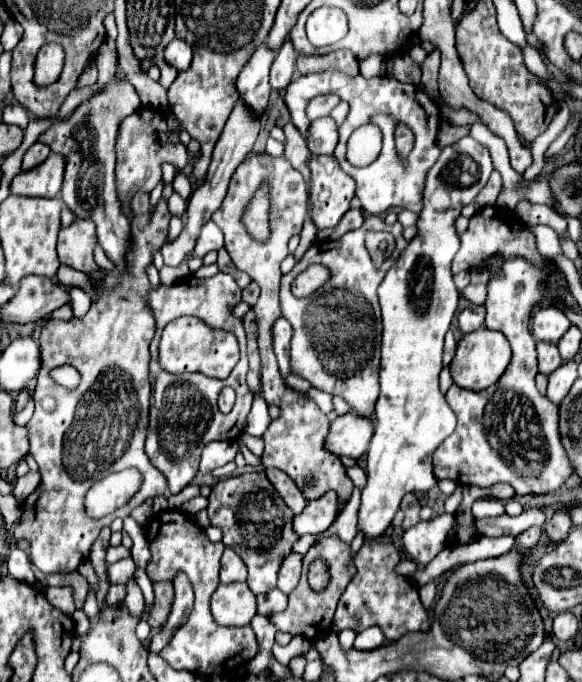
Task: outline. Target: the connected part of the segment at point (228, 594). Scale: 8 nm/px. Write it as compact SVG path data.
M247 583L219 585L211 597L211 613L219 625L245 627L257 615L255 595Z

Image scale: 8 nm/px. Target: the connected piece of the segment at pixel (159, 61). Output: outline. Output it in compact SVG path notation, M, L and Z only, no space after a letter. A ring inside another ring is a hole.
M155 55L155 57L146 58L141 61L141 67L148 69L151 65L157 65L161 69L161 85L163 87L169 87L173 83L173 79L177 77L177 69L173 69L161 55Z

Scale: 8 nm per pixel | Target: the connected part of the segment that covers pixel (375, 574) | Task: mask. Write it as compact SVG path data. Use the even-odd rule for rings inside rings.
M363 543L361 551L355 557L357 573L347 585L347 589L343 591L335 611L335 619L331 625L335 633L343 629L355 629L359 633L371 625L379 625L387 641L393 643L393 641L399 641L405 633L429 631L431 621L425 607L421 605L417 585L409 577L399 575L395 571L399 561L401 561L401 555L393 545Z

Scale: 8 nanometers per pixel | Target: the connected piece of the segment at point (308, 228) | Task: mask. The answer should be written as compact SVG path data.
M307 213L305 223L303 223L303 229L301 229L301 243L299 243L299 247L291 253L295 261L299 261L299 259L303 257L303 253L315 243L315 233L317 233L317 227L313 225L313 221L311 221L311 217L309 217L309 213Z

